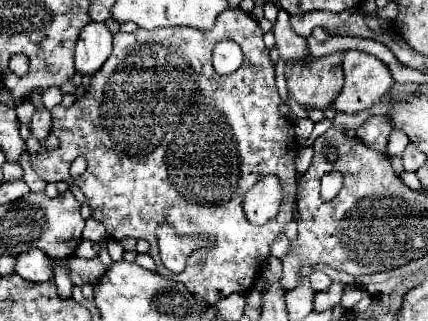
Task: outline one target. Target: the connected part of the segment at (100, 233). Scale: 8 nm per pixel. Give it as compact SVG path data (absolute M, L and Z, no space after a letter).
M89 218L85 224L85 230L83 230L83 238L93 240L93 242L103 242L109 236L107 236L107 230L103 224L99 224L95 218Z

